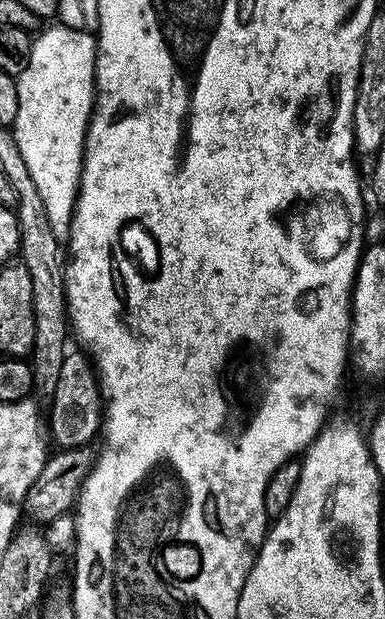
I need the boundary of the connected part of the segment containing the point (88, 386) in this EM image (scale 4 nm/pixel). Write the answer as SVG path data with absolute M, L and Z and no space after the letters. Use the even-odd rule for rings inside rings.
M70 351L65 357L55 394L51 397L53 409L47 412L47 428L51 440L57 443L58 449L84 448L92 445L93 435L103 428L103 397L97 379L97 370L92 359L84 351Z

